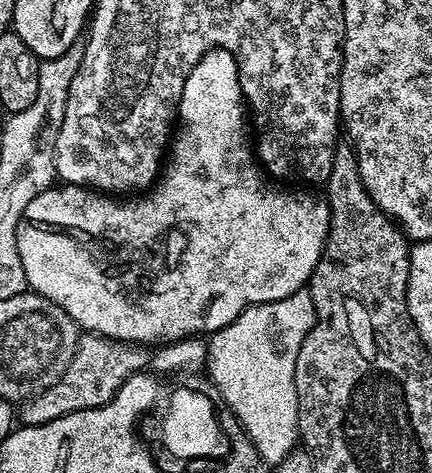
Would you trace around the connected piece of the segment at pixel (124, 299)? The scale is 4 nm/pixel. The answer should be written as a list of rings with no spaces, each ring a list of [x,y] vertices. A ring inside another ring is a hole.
[[[211,49],[206,51],[206,55],[202,55],[202,59],[198,59],[186,79],[186,87],[182,87],[178,124],[175,126],[162,172],[150,191],[131,199],[117,199],[82,185],[60,183],[42,191],[42,195],[30,199],[30,207],[26,207],[18,223],[18,255],[22,259],[22,271],[26,271],[28,289],[62,307],[62,311],[66,311],[66,315],[70,315],[70,319],[74,319],[81,330],[99,333],[101,337],[109,337],[115,341],[130,341],[156,347],[161,343],[182,340],[184,337],[211,335],[238,319],[238,315],[242,315],[242,311],[246,311],[251,305],[286,299],[286,295],[294,295],[294,291],[305,288],[312,280],[312,272],[328,238],[330,207],[323,196],[299,193],[296,189],[299,188],[285,187],[277,183],[262,168],[250,140],[250,117],[246,112],[240,72],[234,55],[230,55],[230,51],[225,49]]]

